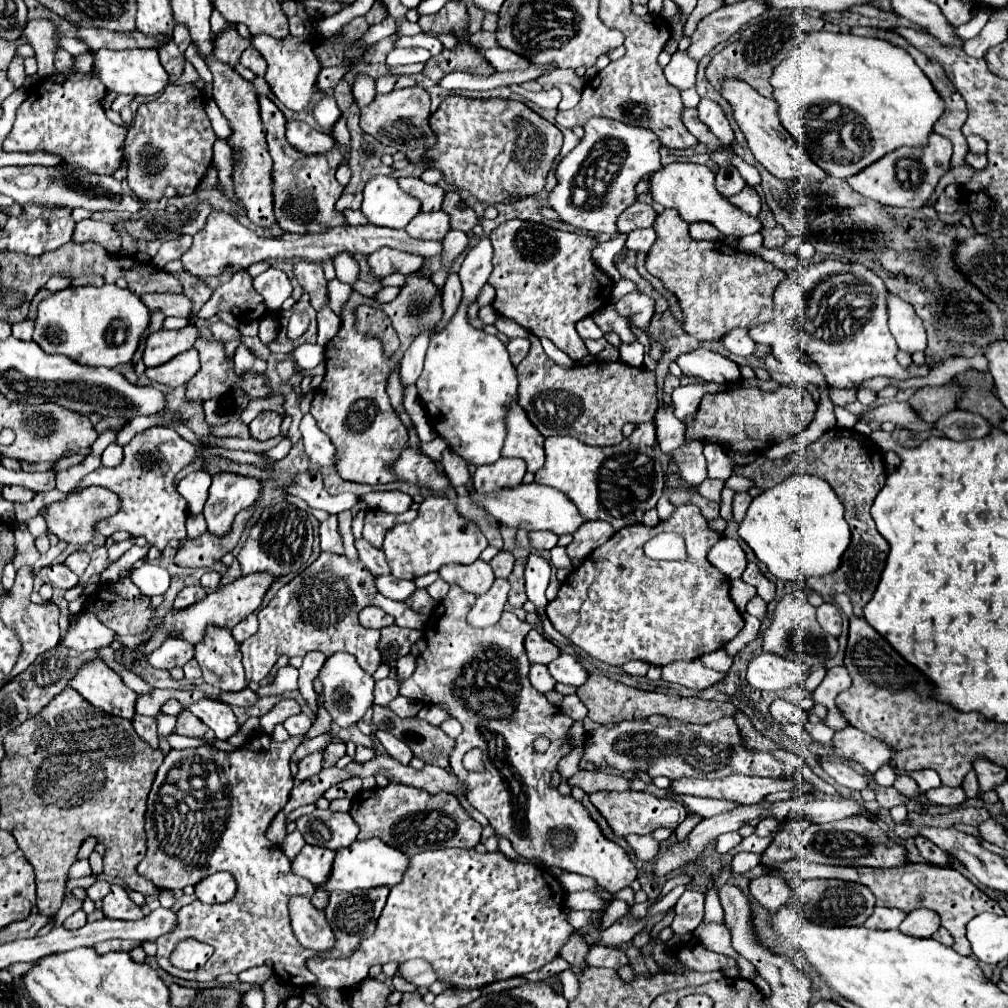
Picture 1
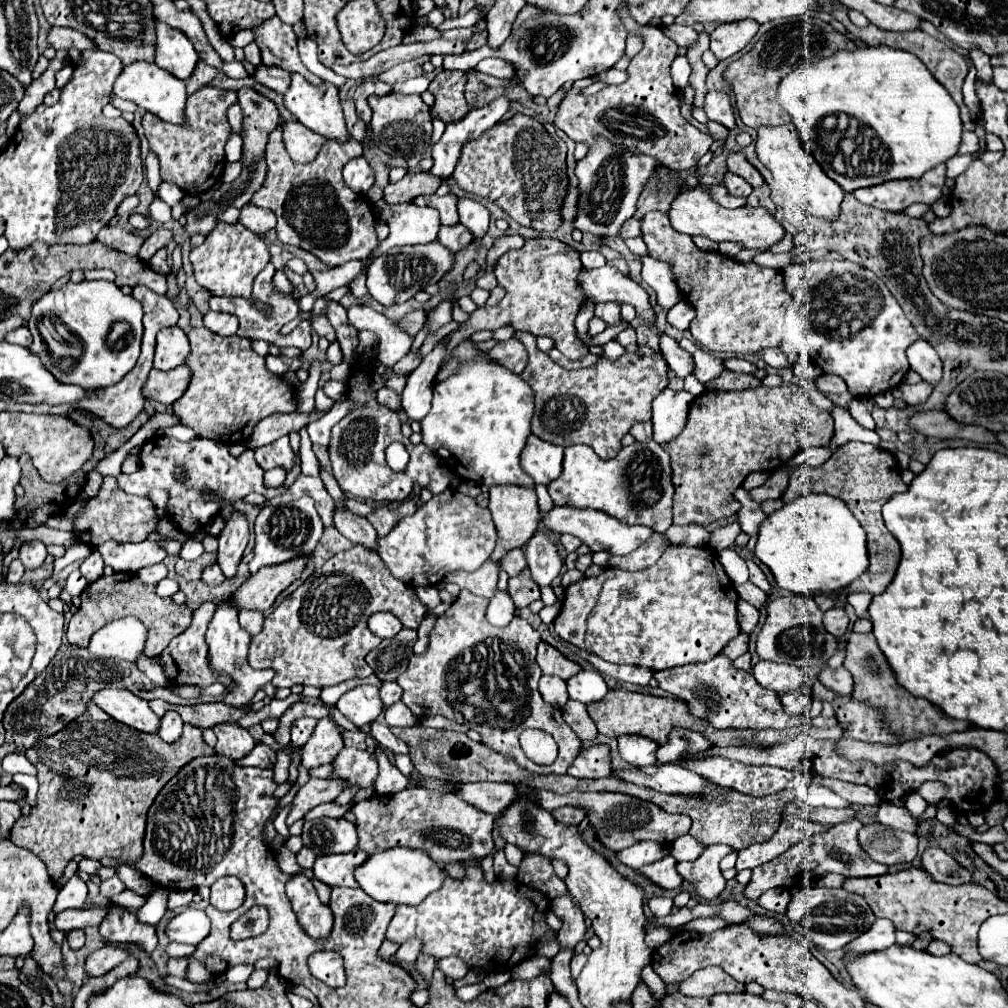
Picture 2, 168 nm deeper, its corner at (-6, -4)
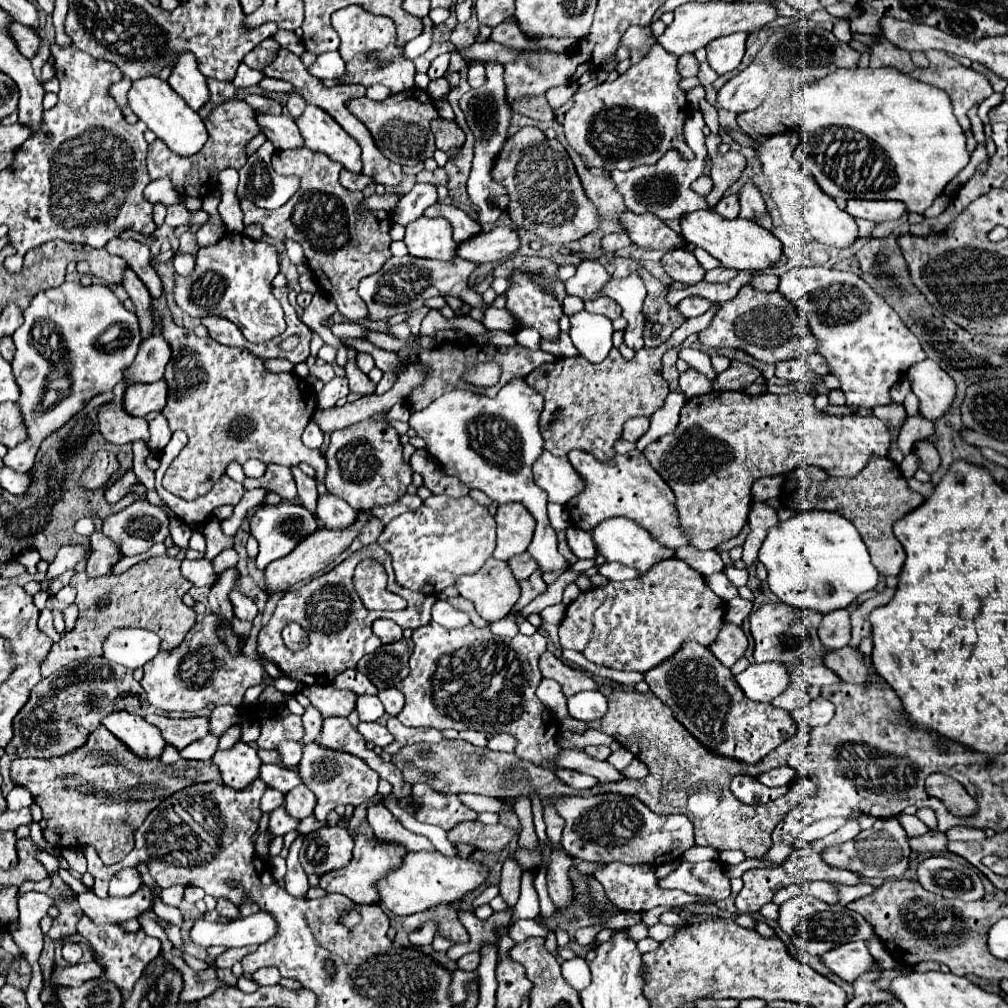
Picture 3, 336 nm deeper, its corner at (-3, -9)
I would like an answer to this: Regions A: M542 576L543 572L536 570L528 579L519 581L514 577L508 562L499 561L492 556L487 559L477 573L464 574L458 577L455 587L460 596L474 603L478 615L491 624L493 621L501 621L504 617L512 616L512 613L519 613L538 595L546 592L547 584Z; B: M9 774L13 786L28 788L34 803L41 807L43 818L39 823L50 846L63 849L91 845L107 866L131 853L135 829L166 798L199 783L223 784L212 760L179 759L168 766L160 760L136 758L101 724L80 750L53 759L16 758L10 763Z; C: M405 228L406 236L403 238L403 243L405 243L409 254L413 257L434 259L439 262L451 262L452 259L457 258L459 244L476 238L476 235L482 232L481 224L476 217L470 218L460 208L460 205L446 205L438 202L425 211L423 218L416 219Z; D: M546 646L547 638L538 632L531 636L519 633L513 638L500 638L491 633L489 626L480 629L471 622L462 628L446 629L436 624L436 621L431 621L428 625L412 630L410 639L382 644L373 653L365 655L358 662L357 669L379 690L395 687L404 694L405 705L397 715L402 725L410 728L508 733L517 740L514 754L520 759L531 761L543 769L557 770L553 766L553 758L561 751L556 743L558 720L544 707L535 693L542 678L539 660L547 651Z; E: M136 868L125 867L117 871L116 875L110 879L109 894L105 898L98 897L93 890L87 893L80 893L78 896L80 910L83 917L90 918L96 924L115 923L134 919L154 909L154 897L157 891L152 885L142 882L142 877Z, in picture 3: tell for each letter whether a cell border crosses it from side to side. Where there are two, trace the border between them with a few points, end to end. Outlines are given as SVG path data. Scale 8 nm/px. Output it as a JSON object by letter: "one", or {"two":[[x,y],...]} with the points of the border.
{"A":{"two":[[519,581],[520,593],[512,607],[513,612]]},"B":"one","C":{"two":[[424,216],[444,217],[452,227],[452,237],[459,243]]},"D":{"two":[[410,637],[413,647],[408,660],[409,672],[394,686]]},"E":{"two":[[143,884],[127,896],[108,895]]}}

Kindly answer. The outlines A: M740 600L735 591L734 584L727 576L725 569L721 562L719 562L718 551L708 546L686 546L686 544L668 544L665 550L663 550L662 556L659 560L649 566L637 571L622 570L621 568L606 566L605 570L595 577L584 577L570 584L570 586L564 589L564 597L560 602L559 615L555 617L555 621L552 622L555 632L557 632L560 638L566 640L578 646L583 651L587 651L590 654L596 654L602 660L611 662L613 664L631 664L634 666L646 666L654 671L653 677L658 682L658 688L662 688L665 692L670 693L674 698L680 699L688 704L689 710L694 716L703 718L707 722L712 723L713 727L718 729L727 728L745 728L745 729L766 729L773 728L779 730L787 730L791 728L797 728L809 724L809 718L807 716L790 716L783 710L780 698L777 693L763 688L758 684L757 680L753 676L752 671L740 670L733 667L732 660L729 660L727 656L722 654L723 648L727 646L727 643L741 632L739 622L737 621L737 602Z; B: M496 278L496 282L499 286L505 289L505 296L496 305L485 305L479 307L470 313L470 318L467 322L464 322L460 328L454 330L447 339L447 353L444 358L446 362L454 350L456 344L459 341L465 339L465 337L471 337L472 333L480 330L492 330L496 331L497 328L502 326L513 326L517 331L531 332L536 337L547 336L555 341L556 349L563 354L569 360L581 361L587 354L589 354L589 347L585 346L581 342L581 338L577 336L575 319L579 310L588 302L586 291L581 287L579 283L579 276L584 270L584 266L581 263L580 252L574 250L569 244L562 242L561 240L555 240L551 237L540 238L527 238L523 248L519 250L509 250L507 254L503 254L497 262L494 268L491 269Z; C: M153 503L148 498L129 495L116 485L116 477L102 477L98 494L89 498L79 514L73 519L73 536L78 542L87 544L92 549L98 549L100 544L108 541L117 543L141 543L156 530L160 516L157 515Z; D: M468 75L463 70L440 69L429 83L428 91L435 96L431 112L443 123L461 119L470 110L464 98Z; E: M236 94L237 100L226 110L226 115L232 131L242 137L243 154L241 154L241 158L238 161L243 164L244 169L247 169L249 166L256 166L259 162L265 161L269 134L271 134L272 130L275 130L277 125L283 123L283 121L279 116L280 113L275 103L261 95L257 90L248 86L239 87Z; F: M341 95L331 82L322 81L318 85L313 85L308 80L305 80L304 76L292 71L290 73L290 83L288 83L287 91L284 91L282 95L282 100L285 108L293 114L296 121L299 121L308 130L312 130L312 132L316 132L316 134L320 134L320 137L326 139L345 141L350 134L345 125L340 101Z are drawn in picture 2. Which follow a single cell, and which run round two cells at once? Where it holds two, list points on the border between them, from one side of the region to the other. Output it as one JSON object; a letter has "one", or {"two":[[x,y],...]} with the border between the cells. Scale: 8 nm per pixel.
{"A":{"two":[[721,653],[705,661],[676,665],[674,667],[658,669],[654,672]]},"B":"one","C":"one","D":"one","E":{"two":[[236,101],[242,113],[241,136]]},"F":"one"}

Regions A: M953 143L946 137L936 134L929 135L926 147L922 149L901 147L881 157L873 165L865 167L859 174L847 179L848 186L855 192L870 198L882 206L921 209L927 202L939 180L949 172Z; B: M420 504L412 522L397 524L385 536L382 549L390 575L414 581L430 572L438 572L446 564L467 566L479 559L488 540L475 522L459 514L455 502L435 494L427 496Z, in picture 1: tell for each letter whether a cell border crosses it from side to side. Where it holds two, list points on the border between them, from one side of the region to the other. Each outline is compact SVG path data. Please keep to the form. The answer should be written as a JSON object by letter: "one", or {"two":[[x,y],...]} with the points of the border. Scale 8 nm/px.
{"A":"one","B":"one"}

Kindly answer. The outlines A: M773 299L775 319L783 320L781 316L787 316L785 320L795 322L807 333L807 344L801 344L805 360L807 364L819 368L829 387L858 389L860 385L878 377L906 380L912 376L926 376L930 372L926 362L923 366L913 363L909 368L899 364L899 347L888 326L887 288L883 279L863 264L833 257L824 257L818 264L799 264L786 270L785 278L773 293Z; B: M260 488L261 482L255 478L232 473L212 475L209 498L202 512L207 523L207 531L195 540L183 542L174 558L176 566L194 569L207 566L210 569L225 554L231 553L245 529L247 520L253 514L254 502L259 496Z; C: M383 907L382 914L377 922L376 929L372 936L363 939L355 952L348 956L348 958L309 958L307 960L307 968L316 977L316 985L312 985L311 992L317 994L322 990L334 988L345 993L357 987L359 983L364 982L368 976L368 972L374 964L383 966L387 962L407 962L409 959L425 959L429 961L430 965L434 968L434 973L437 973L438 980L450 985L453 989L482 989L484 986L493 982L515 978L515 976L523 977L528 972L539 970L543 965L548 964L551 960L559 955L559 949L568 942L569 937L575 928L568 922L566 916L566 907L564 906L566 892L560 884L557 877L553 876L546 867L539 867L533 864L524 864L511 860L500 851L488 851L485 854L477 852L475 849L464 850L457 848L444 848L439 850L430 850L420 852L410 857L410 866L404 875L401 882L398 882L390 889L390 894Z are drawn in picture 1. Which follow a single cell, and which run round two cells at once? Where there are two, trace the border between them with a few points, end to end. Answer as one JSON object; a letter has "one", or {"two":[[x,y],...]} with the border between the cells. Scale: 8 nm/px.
{"A":"one","B":{"two":[[253,505],[251,504],[242,509],[233,518],[228,533],[217,536],[207,531]]},"C":"one"}

